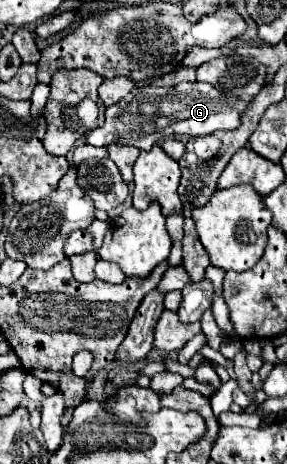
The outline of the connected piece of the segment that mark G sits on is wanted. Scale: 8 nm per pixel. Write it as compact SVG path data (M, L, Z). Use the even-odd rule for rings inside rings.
M180 83L176 87L146 85L146 87L138 87L138 89L130 91L120 103L108 107L104 125L96 127L94 131L90 131L90 135L86 137L86 143L94 145L94 147L120 143L120 145L134 145L138 149L148 149L154 143L162 143L164 139L174 137L174 135L200 137L200 135L214 133L218 129L226 129L228 131L228 129L236 129L240 125L240 113L246 109L246 105L248 105L248 101L236 99L236 97L230 97L230 101L228 101L220 91L216 91L208 83Z

